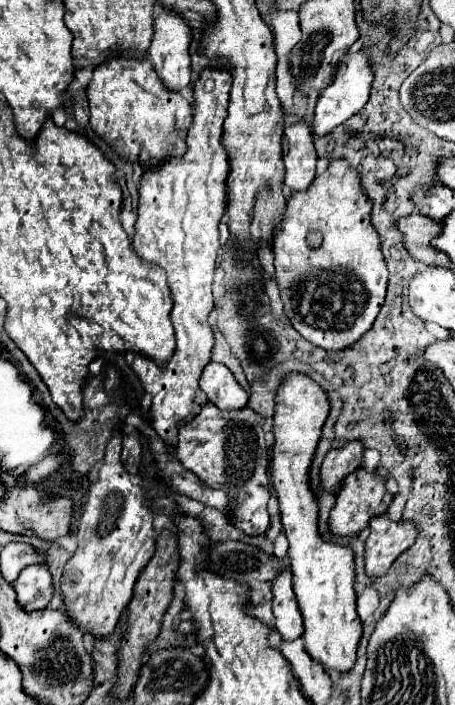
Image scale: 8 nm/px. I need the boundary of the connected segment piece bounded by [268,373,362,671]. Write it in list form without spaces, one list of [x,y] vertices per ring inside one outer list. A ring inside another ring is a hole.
[[[288,373],[276,389],[274,407],[274,445],[268,467],[270,483],[278,497],[284,533],[290,549],[290,569],[284,569],[272,583],[274,627],[284,641],[302,635],[310,657],[318,659],[328,671],[348,671],[356,661],[356,647],[362,637],[354,593],[354,551],[346,545],[324,541],[318,531],[318,499],[310,489],[310,465],[322,437],[322,425],[330,413],[326,391],[304,373]],[[294,575],[294,591],[292,591]],[[298,597],[298,603],[296,603]],[[304,617],[304,627],[302,627]]]

